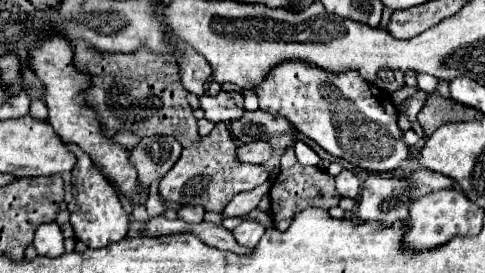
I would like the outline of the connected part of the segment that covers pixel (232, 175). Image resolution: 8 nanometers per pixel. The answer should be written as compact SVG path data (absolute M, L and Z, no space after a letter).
M224 122L216 124L214 132L196 144L196 148L184 148L174 168L160 180L160 194L168 202L182 206L200 204L208 212L222 212L226 204L240 192L252 190L268 180L268 170L260 164L244 164L238 160L238 146Z

